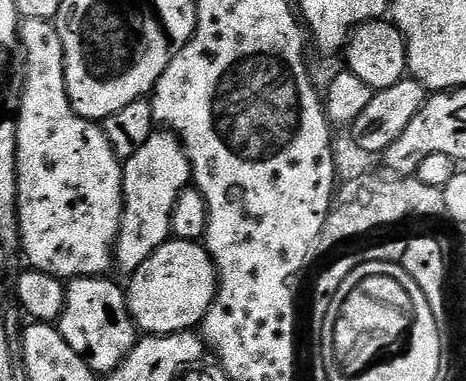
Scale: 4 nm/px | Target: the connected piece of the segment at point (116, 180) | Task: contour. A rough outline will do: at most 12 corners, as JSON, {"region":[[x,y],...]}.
{"region":[[24,20],[16,222],[27,267],[113,271],[124,170],[77,116],[55,23]]}

